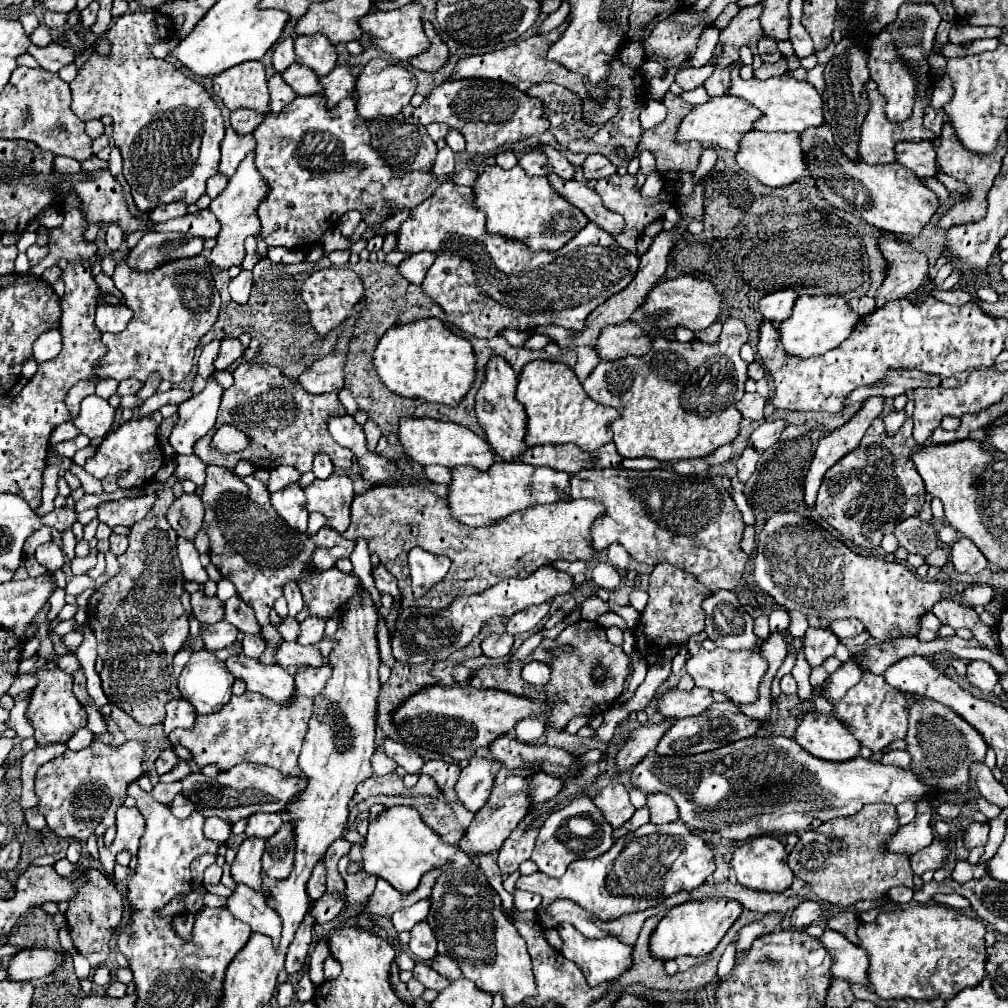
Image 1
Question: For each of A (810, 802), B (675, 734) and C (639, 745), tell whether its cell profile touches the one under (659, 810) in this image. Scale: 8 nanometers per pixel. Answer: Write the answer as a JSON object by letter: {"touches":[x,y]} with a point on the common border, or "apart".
{"A":{"touches":[670,798]},"B":"apart","C":"apart"}

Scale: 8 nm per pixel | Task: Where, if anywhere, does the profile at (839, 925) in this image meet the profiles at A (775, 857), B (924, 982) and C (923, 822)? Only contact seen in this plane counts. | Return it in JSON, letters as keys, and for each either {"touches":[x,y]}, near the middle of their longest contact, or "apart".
{"A":"apart","B":{"touches":[856,934]},"C":"apart"}

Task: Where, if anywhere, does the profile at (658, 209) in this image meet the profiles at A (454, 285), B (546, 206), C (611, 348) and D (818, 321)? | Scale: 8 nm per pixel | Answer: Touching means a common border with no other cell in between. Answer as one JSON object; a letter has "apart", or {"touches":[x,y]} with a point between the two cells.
{"A":{"touches":[618,243]},"B":"apart","C":"apart","D":"apart"}

